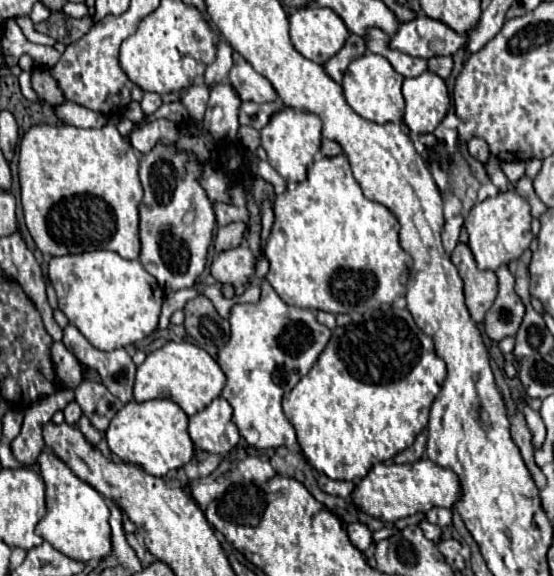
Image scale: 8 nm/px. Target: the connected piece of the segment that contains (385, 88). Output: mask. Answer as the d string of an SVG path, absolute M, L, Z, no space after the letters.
M364 53L362 57L354 59L348 65L348 69L344 73L342 89L344 89L344 97L346 97L348 105L364 119L370 119L374 123L388 123L388 121L400 123L402 115L404 115L402 81L404 81L404 77L400 77L400 73L396 73L392 69L392 65L386 57L380 57L374 53Z

